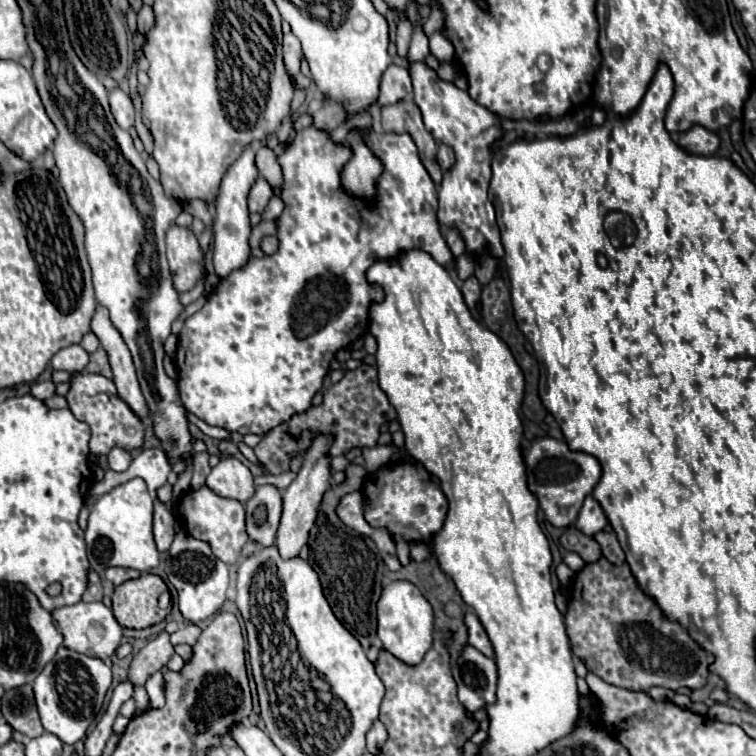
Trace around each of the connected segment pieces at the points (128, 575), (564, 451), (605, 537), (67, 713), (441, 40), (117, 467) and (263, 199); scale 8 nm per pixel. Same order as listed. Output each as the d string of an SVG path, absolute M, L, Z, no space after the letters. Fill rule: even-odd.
M110 567L106 569L106 577L114 583L114 585L122 585L124 581L130 581L130 579L138 579L142 573L136 571L136 569L122 569L122 567Z
M536 437L530 447L522 451L524 463L526 463L526 477L528 477L528 489L538 499L540 509L544 513L544 519L550 521L554 527L568 527L576 521L578 511L582 507L582 501L586 495L592 493L594 485L598 483L602 471L596 457L588 453L576 453L570 451L568 445L560 439L552 437ZM566 507L566 513L560 513L560 509Z
M600 531L600 533L594 535L594 539L600 543L602 555L604 555L610 563L614 563L614 565L622 565L622 563L624 563L624 551L622 551L622 547L620 547L620 543L618 543L618 539L616 539L614 533Z
M60 647L54 659L42 669L34 681L34 695L42 719L42 727L56 735L62 743L74 745L86 739L88 727L100 715L106 691L112 685L110 667L96 657L88 657L66 647Z
M440 31L430 37L430 53L440 63L450 63L454 59L454 47L452 47L452 43L446 37L442 37Z
M114 447L110 453L108 453L108 467L112 471L126 471L128 465L132 463L132 457L128 451L120 449L120 447Z
M258 177L256 183L252 185L250 193L248 193L248 211L250 213L262 213L270 197L272 197L270 185L262 177Z

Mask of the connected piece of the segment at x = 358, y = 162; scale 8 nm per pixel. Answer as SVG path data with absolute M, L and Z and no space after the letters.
M352 131L346 137L346 143L354 149L354 157L342 171L342 185L352 195L374 199L374 185L378 175L382 173L382 163L364 145L362 131Z

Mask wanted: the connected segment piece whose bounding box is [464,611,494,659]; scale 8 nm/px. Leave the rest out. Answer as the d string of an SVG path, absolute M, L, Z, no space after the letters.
M468 611L466 617L464 617L464 623L466 623L466 627L468 627L468 643L470 643L472 647L476 647L480 653L484 653L486 657L492 659L492 657L494 657L492 643L490 643L490 639L488 639L488 635L486 635L480 619L476 617L476 613L474 613L474 611Z

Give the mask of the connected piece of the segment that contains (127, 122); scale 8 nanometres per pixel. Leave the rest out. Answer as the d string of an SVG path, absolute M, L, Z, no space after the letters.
M122 89L110 91L110 107L112 107L112 115L116 123L122 129L130 129L134 125L134 117L136 117L134 105L132 105L132 99Z

